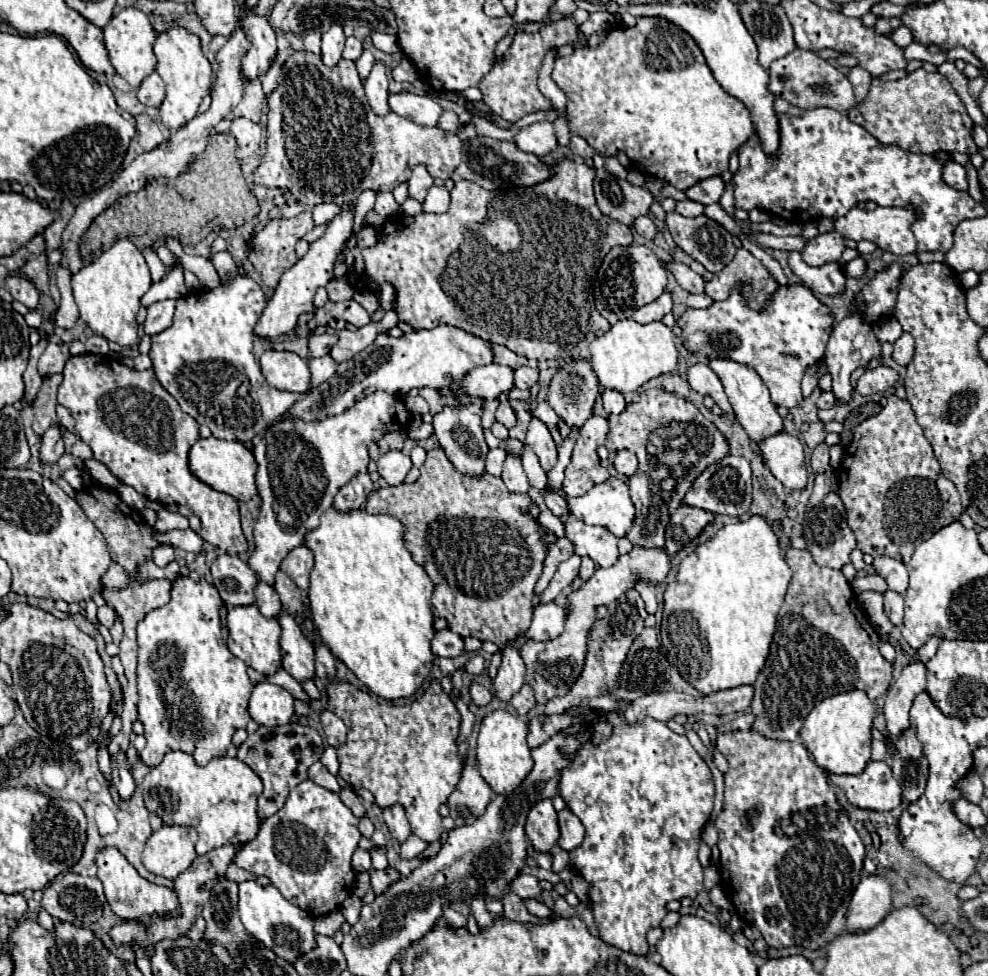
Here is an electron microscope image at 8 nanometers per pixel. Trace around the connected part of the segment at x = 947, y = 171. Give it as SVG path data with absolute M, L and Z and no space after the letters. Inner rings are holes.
M953 160L945 162L943 166L943 180L947 186L955 188L955 190L967 190L967 174L965 168Z

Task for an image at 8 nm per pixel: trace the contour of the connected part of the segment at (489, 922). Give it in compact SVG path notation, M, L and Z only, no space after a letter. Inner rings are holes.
M475 898L471 902L471 908L473 908L473 916L475 916L475 920L477 920L477 924L479 924L481 930L487 930L487 928L493 926L493 916L485 910L483 898Z

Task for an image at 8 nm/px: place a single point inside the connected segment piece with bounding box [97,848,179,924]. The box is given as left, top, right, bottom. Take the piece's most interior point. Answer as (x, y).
(133, 898)

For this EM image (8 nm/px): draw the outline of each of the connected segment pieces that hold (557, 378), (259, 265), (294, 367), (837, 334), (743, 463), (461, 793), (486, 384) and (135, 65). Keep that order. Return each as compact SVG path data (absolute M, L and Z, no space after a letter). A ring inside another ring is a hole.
M587 360L567 362L551 380L547 402L569 426L583 426L599 394L597 376Z
M307 210L307 212L303 212L303 214L295 216L295 218L289 218L289 220L285 220L285 218L271 220L259 234L255 234L255 236L251 238L249 246L255 244L255 250L257 250L257 252L253 254L253 252L249 250L249 260L253 262L255 270L261 274L263 282L265 282L269 288L275 288L277 282L279 282L279 278L281 278L281 274L297 262L295 244L297 244L313 226L315 226L315 224L313 224L311 212Z
M267 350L259 358L259 364L269 386L277 390L303 394L311 386L311 372L309 372L307 360L299 358L293 352Z
M851 314L851 316L845 316L837 326L835 330L831 332L831 338L829 338L829 344L827 344L827 352L825 352L825 364L833 376L833 388L831 392L835 394L837 402L841 404L849 404L851 402L851 394L853 394L853 388L849 384L849 376L855 368L859 368L861 364L869 362L871 358L879 358L881 356L881 342L875 338L873 334L873 328L869 324L863 322L863 318L859 314Z
M725 456L723 460L711 464L695 482L691 484L691 490L685 494L683 504L697 506L713 514L729 514L729 516L741 516L751 506L751 466L743 456Z
M467 754L461 780L447 800L449 816L455 820L455 826L467 826L475 822L491 802L491 794L491 786L481 778L477 770L477 758Z
M487 364L471 370L467 378L463 378L463 386L459 390L437 390L443 396L453 396L453 398L463 398L463 396L473 396L481 400L495 400L501 392L509 392L513 388L513 370L509 366L501 364Z
M125 8L111 18L111 22L103 28L103 42L109 52L111 66L115 72L125 78L131 86L139 86L145 76L155 70L157 58L153 54L153 42L157 38L155 28L149 24L149 18L139 8Z

